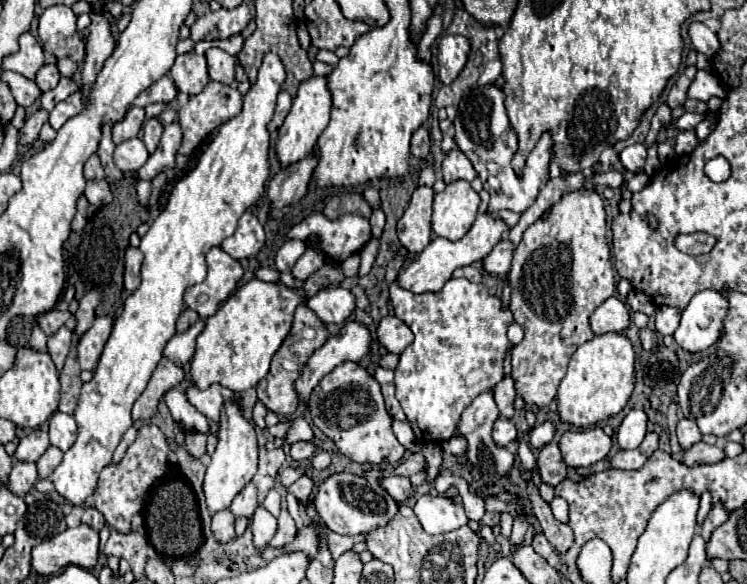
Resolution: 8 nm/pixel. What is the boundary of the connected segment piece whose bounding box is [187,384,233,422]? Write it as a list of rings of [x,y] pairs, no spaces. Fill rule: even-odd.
[[[195,384],[187,388],[187,400],[207,418],[219,420],[219,410],[227,398],[231,398],[233,392],[223,388],[221,384],[211,384],[207,390],[199,390]]]

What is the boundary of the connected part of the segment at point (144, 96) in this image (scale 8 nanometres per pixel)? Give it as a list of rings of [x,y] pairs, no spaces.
[[[161,76],[157,82],[153,82],[145,92],[141,92],[135,98],[133,106],[145,108],[147,104],[153,104],[153,102],[165,102],[165,104],[169,104],[169,102],[175,100],[175,96],[177,96],[177,88],[175,88],[173,80],[169,76]]]

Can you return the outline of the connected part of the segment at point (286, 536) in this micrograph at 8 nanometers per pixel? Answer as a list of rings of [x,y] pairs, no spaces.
[[[285,508],[281,510],[281,514],[279,514],[277,522],[279,522],[279,528],[277,528],[275,538],[269,542],[269,546],[271,546],[271,548],[283,548],[283,546],[291,544],[291,542],[295,540],[295,536],[297,536],[295,520],[291,518],[291,514],[289,514]]]

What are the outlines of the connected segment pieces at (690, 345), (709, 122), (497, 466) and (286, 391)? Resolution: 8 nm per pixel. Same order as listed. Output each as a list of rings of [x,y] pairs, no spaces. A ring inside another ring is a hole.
[[[701,290],[695,294],[683,310],[681,326],[673,334],[675,344],[691,354],[707,350],[719,336],[727,306],[727,298],[715,290]]]
[[[707,111],[706,118],[697,125],[695,132],[700,143],[712,132],[716,119],[717,116],[715,113]]]
[[[483,392],[481,396],[477,396],[461,414],[459,418],[459,424],[457,424],[457,430],[455,434],[457,436],[463,436],[467,440],[467,450],[465,450],[465,456],[461,458],[461,464],[469,466],[471,470],[481,470],[483,472],[483,482],[487,488],[499,484],[503,478],[509,476],[509,472],[513,470],[515,466],[515,456],[503,448],[503,446],[497,446],[493,436],[491,436],[491,430],[493,430],[493,424],[495,420],[499,418],[499,410],[497,410],[497,404],[493,400],[493,394],[491,392]]]
[[[305,304],[299,306],[297,312],[295,312],[295,320],[293,320],[289,336],[285,338],[285,342],[281,344],[281,348],[275,352],[275,356],[271,360],[269,374],[265,376],[265,380],[261,380],[257,384],[257,396],[267,406],[267,410],[271,410],[275,414],[285,414],[285,416],[291,416],[295,412],[295,408],[299,406],[299,400],[297,400],[291,384],[301,374],[303,364],[313,354],[313,350],[317,350],[321,344],[325,344],[327,338],[329,338],[329,332],[327,332],[325,324],[315,316],[315,312],[309,310]]]

